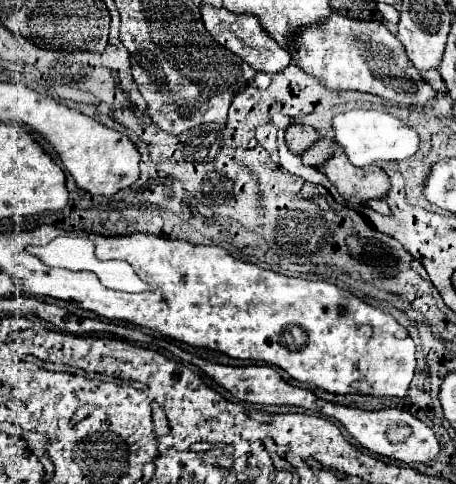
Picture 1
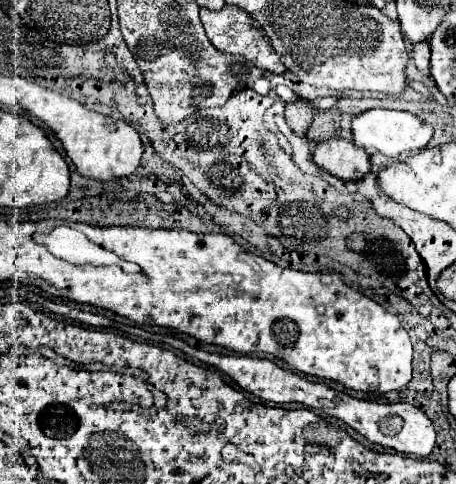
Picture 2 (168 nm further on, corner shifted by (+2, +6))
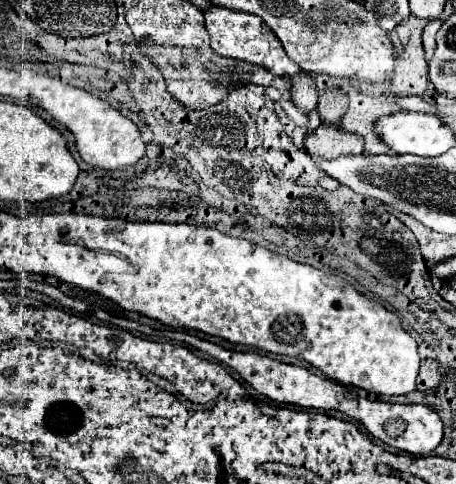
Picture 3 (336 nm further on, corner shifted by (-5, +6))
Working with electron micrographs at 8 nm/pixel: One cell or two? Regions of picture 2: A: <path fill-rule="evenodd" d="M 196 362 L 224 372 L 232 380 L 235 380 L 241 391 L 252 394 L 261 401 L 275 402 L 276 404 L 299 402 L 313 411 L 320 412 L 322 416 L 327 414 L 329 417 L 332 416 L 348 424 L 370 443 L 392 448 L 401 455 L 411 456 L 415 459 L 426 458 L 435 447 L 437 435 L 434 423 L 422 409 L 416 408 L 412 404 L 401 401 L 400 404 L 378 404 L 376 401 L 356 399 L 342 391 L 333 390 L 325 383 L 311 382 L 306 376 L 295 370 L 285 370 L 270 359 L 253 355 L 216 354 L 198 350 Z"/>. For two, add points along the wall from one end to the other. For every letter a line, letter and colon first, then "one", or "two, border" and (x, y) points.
A: one

